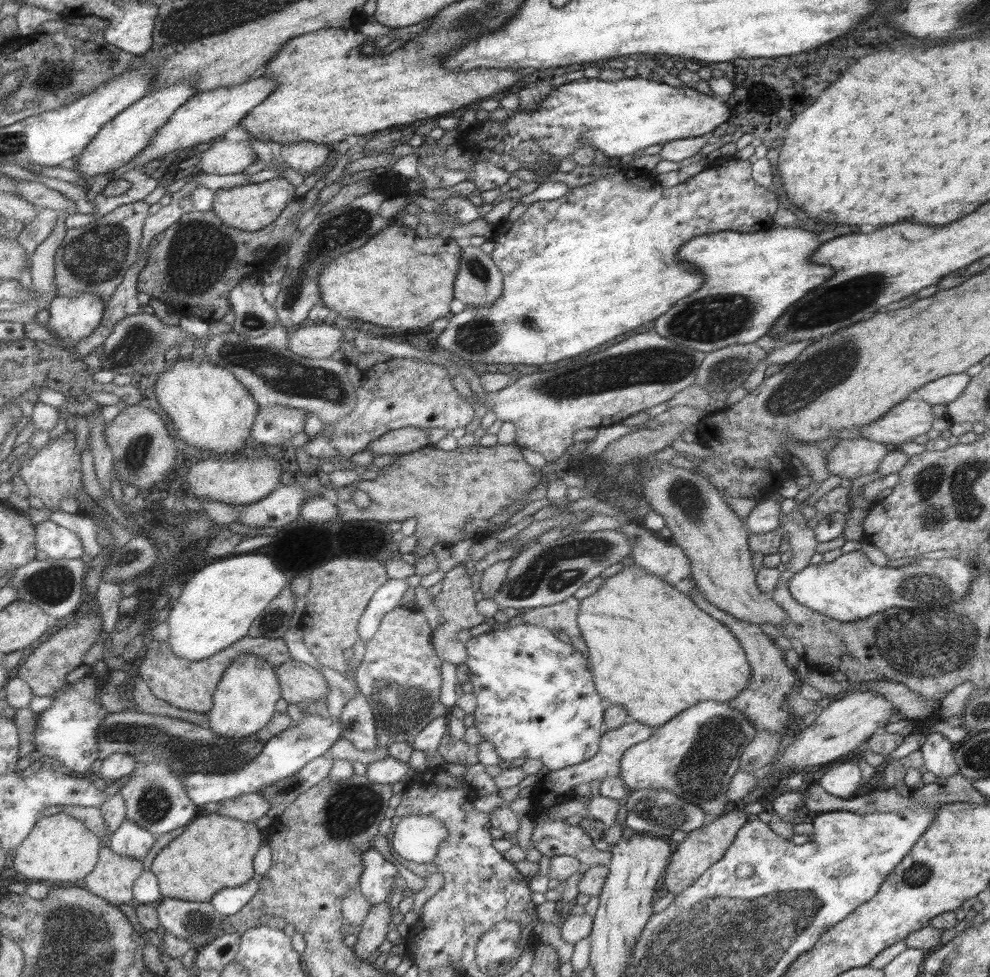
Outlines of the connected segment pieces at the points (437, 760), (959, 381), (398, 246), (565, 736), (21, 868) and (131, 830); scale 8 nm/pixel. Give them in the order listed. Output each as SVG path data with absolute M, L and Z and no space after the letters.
M448 715L437 717L427 724L421 732L413 738L413 750L421 751L425 754L427 768L444 766L445 761L437 753L437 746L441 738L445 737L447 730Z
M966 372L947 374L924 384L921 388L918 388L916 392L913 392L912 397L924 400L932 404L932 406L934 404L947 405L961 394L961 391L966 387L969 379L970 376L968 376Z
M396 222L389 223L385 230L371 236L363 246L349 250L323 266L321 274L317 276L319 302L343 318L357 318L385 328L403 328L397 330L402 334L411 328L423 328L449 312L461 245L461 242L449 239L446 235L427 236L421 240L415 230Z
M531 624L496 626L487 633L470 635L463 642L469 681L473 684L475 696L473 726L485 742L491 743L499 761L507 764L515 758L536 759L549 771L589 760L599 750L603 734L603 712L610 703L597 695L592 672L584 656L576 652L568 642L558 640L550 630Z
M64 813L51 814L36 821L33 830L12 850L8 865L24 878L61 886L83 880L97 864L100 840L83 824Z
M125 818L125 821L112 833L107 846L119 856L128 856L142 861L155 840L153 834L139 829L135 823Z

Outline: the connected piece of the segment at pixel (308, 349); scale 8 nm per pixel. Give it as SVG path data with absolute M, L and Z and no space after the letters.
M330 322L302 324L287 335L287 350L302 358L327 359L339 349L343 334Z

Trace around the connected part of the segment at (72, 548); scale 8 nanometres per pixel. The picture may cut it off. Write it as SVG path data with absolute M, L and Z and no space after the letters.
M49 519L36 524L34 547L53 559L72 559L79 553L76 534Z

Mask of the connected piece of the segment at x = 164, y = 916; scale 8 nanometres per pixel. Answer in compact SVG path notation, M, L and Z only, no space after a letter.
M161 898L155 910L165 933L186 940L195 950L224 933L224 916L220 915L210 902Z

